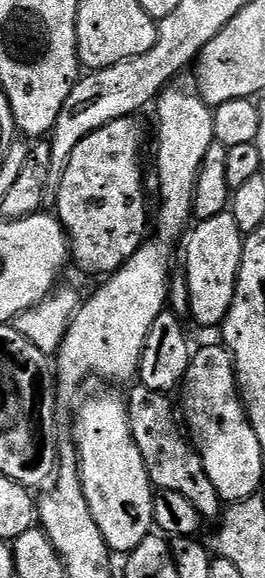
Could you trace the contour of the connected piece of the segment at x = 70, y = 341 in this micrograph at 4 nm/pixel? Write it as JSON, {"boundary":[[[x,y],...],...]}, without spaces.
{"boundary":[[[177,86],[169,87],[160,93],[155,101],[156,120],[160,125],[156,128],[156,170],[159,175],[156,184],[160,187],[160,209],[154,212],[154,232],[156,237],[145,239],[139,250],[126,263],[111,273],[108,280],[92,297],[85,299],[80,309],[73,314],[68,324],[61,346],[54,355],[54,376],[57,381],[65,380],[68,384],[80,384],[90,376],[98,376],[106,380],[128,380],[137,375],[142,358],[142,350],[146,346],[146,334],[150,326],[154,326],[154,318],[166,311],[170,300],[170,275],[168,276],[168,259],[172,256],[172,247],[176,239],[186,232],[184,223],[194,216],[196,202],[196,183],[202,170],[202,162],[206,158],[206,150],[215,141],[213,109],[195,91],[183,92]]]}

